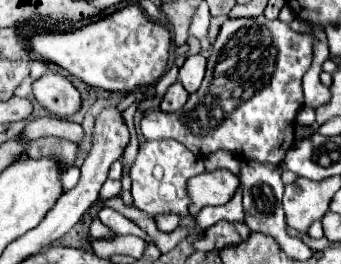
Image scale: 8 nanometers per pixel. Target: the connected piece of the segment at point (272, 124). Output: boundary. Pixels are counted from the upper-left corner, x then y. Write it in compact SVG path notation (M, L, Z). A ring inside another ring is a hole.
M264 16L252 18L228 18L208 56L206 76L198 92L190 94L188 104L180 112L152 110L140 122L140 132L146 140L176 140L184 144L192 154L206 158L210 152L228 150L234 156L256 162L280 164L294 144L294 118L302 108L302 76L312 62L310 34L298 34L280 20L268 20Z

